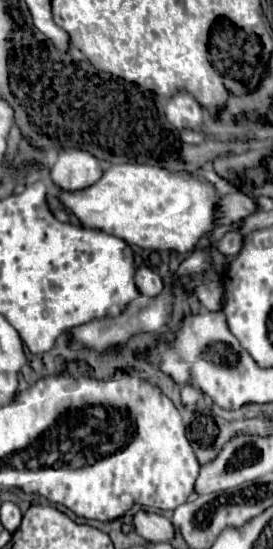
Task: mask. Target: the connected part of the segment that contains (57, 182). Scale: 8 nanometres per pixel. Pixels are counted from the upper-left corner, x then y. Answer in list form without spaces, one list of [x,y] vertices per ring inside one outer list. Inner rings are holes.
[[[62,148],[58,152],[56,164],[50,168],[50,180],[54,186],[66,192],[78,192],[102,178],[102,168],[98,160],[76,148]]]

